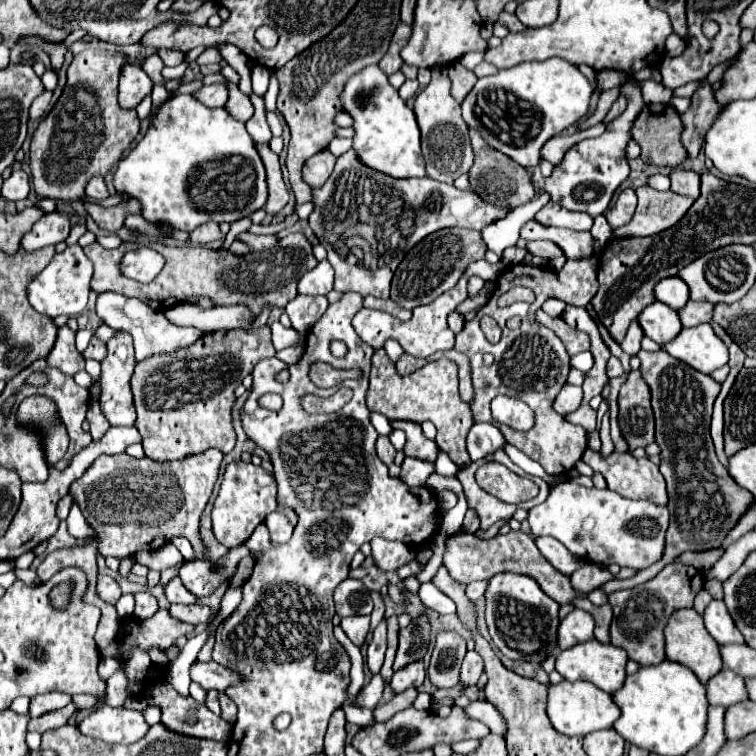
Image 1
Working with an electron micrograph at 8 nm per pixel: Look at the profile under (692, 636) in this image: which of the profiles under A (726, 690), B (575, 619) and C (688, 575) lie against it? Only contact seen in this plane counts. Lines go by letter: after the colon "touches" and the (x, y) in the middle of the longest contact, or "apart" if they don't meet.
A: touches (714, 675)
B: apart
C: touches (666, 625)

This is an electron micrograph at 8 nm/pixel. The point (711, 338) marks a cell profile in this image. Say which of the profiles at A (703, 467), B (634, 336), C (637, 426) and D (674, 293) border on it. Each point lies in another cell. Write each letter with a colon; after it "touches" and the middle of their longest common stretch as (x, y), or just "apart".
A: touches (684, 362)
B: apart
C: apart
D: apart

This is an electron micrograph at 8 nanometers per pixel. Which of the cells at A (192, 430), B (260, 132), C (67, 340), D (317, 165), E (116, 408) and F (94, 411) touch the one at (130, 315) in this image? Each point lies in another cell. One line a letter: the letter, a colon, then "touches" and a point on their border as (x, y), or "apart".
A: touches (171, 351)
B: apart
C: apart
D: apart
E: touches (132, 341)
F: apart

